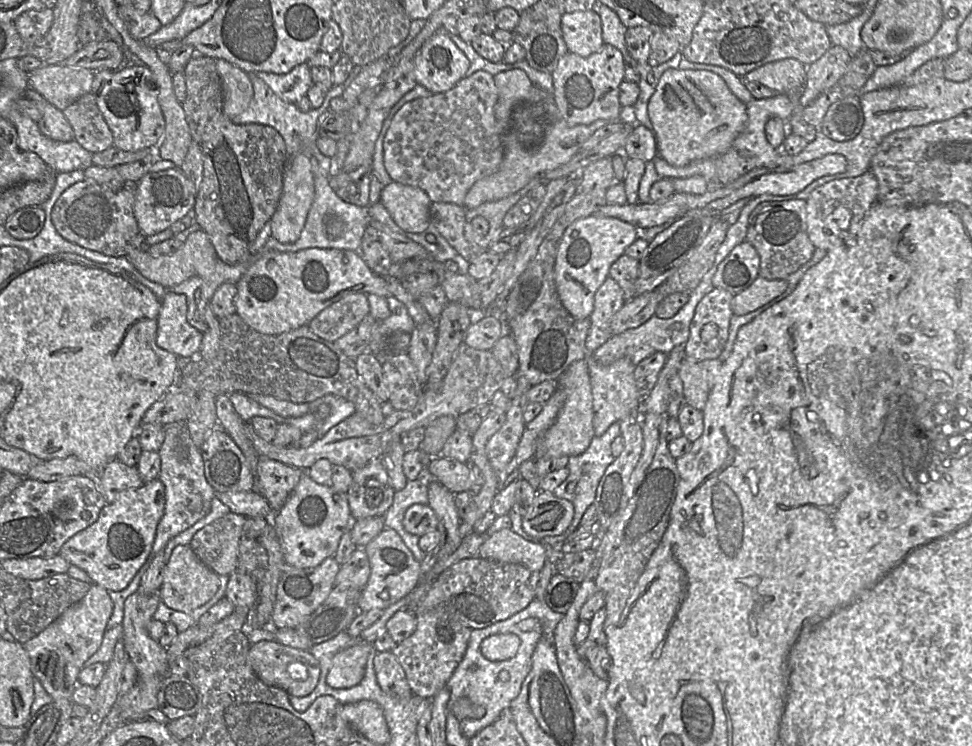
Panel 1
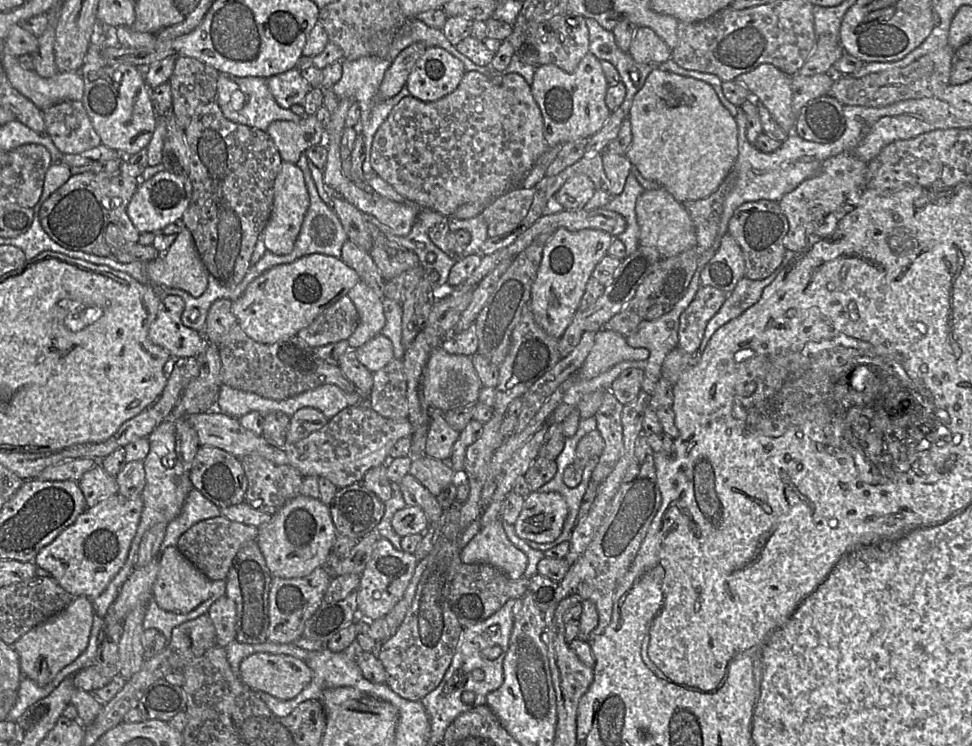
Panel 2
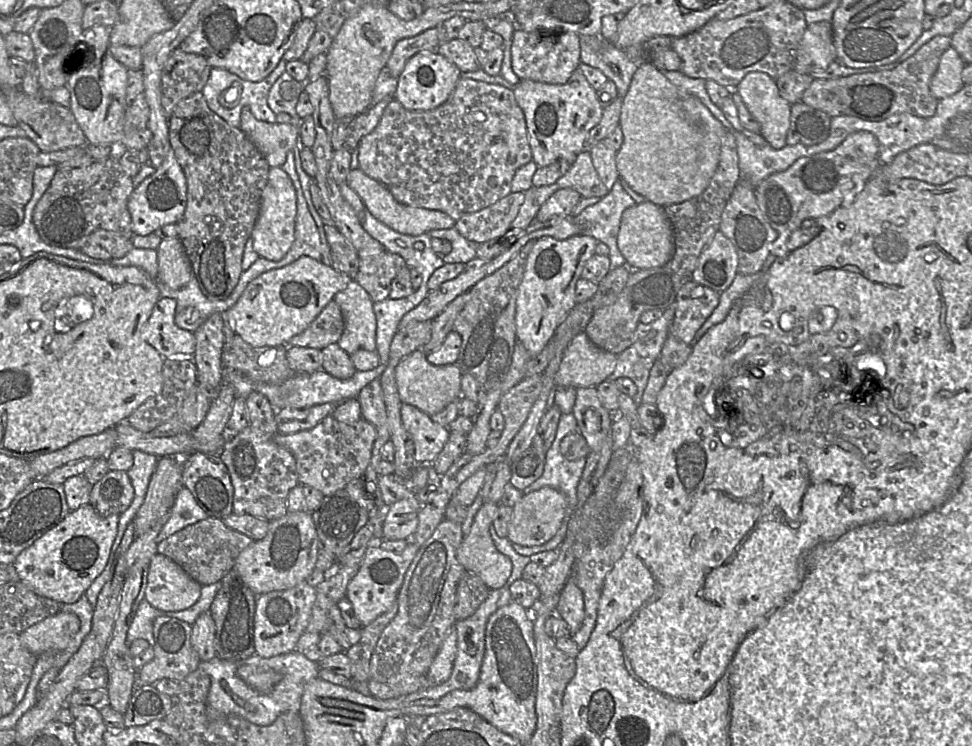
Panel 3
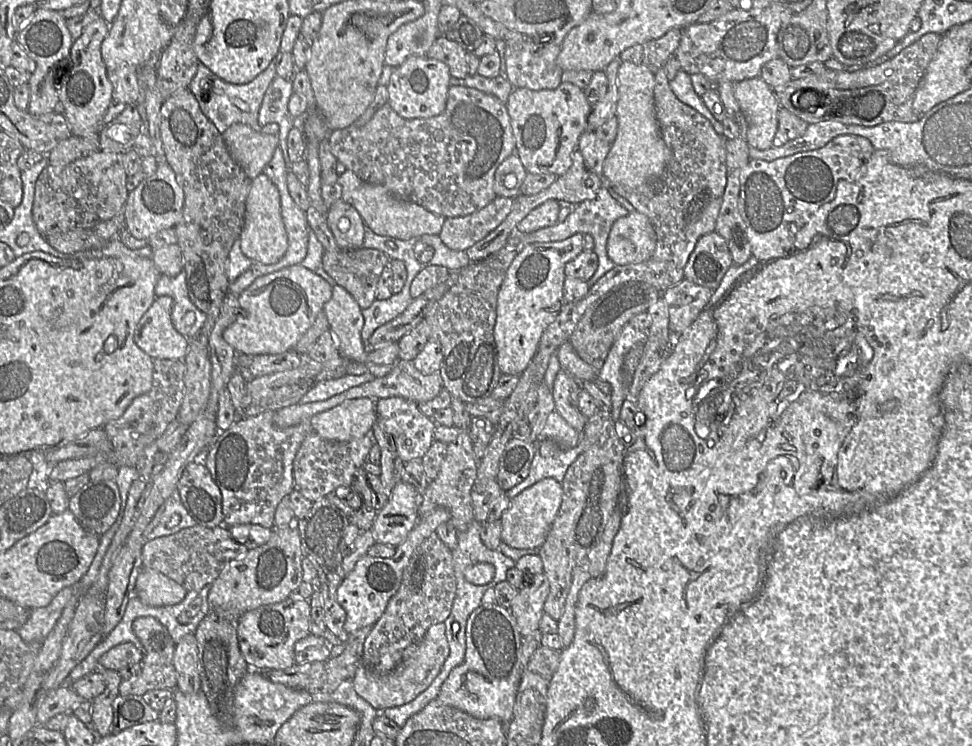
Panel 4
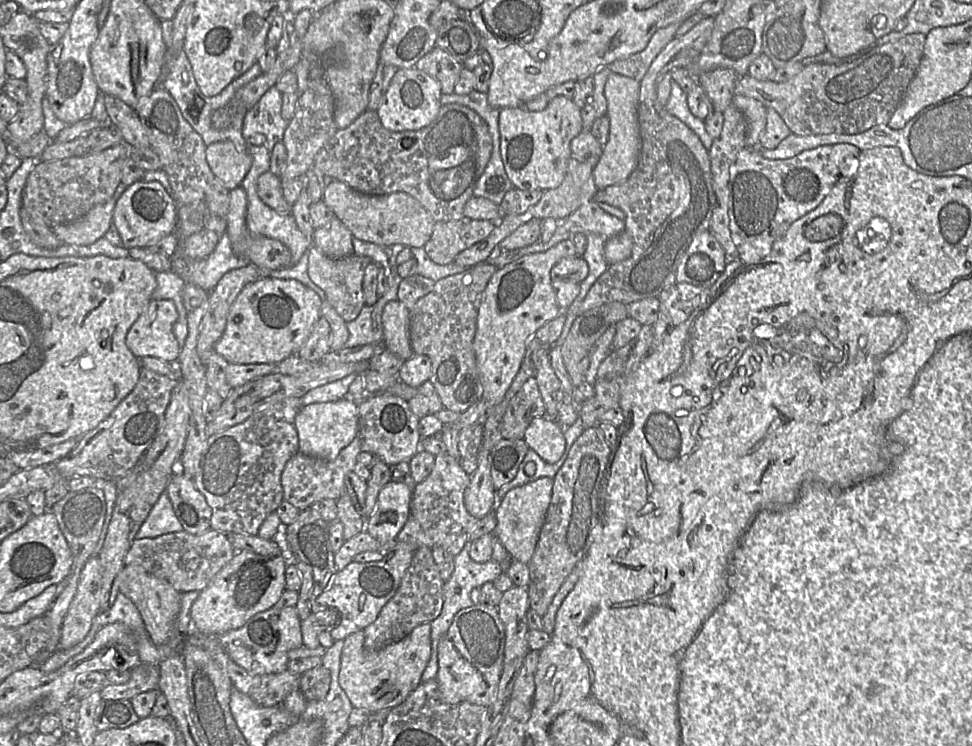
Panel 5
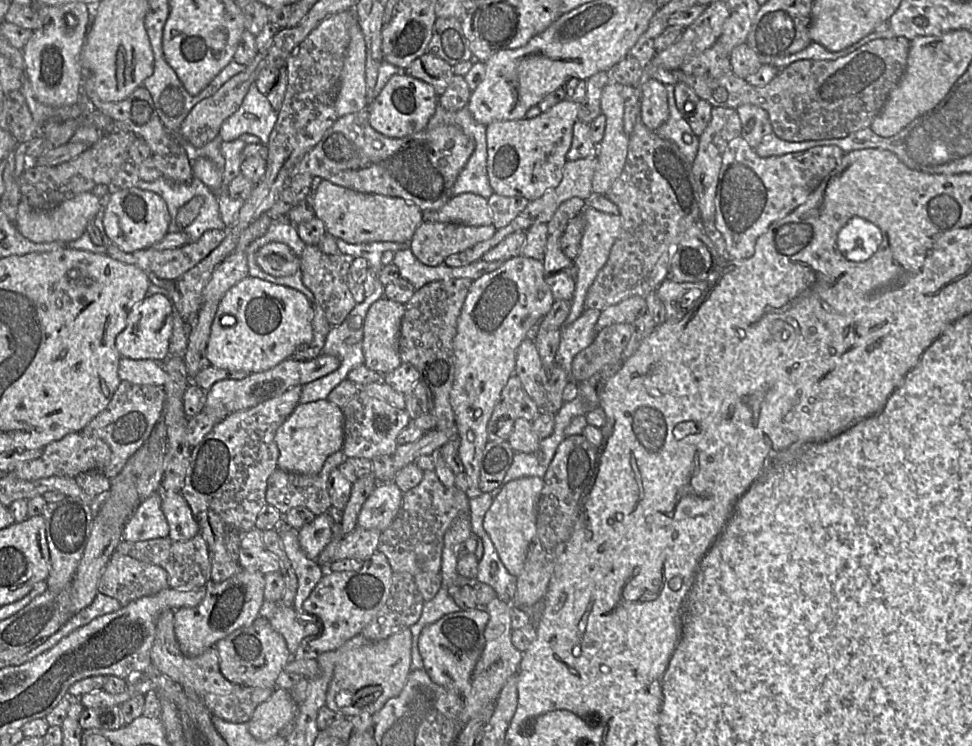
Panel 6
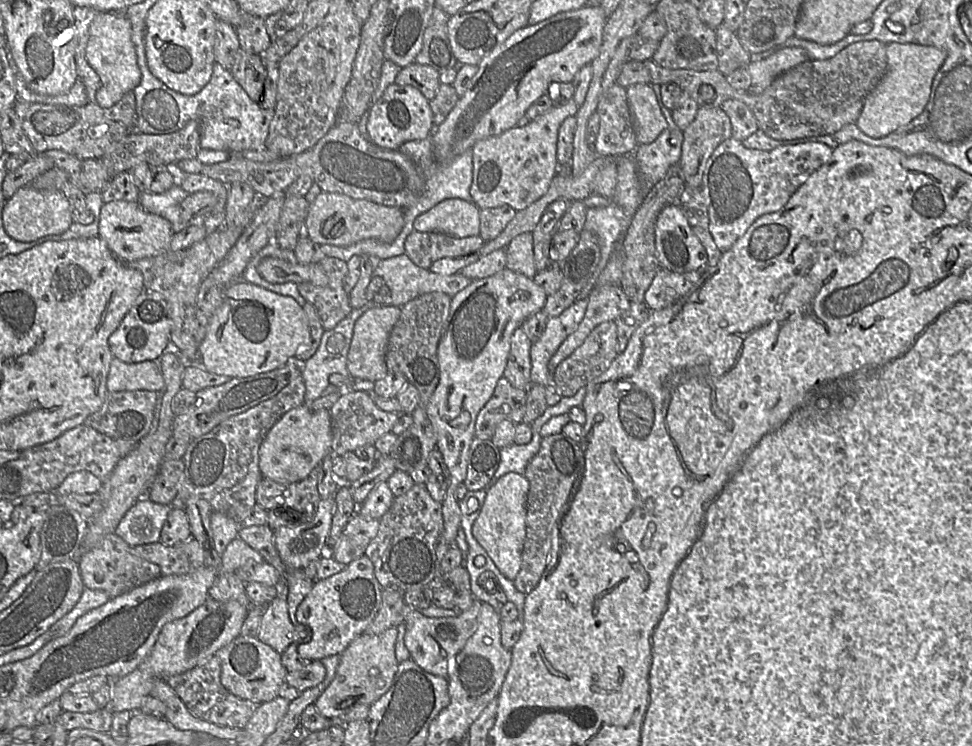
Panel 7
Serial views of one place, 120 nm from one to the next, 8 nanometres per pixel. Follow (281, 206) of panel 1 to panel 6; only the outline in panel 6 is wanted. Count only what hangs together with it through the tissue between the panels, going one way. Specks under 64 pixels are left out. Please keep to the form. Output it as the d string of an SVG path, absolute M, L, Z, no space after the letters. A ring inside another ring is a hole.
M269 242L257 253L259 266L273 276L290 276L300 268L300 258L282 242Z

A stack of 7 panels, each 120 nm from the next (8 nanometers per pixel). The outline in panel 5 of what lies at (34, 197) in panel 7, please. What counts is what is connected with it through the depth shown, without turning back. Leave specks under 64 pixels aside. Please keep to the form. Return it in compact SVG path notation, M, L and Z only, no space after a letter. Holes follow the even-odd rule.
M116 200L92 208L82 218L52 227L57 238L65 245L90 245L104 237L112 226Z

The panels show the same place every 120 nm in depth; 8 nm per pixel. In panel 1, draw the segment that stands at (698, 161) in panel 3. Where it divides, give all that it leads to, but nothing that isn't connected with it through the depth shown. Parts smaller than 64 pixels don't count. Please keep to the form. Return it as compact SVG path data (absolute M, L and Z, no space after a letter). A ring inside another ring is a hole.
M669 69L665 71L647 104L657 156L672 166L685 166L702 159L724 154L743 131L747 121L747 105L739 100L718 75L700 70Z

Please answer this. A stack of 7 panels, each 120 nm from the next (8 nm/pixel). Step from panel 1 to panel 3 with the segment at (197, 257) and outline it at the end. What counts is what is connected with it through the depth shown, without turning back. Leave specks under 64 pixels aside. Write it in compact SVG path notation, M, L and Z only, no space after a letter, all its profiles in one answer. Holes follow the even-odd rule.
M178 237L162 240L157 248L158 280L173 290L186 286L194 277L184 246Z

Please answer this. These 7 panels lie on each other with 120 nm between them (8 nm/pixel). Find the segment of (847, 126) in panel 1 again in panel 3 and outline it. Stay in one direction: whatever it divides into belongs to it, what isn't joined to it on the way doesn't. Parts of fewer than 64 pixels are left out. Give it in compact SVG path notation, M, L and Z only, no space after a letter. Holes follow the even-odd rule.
M802 102L791 105L786 144L816 145L827 139L831 118L827 113Z

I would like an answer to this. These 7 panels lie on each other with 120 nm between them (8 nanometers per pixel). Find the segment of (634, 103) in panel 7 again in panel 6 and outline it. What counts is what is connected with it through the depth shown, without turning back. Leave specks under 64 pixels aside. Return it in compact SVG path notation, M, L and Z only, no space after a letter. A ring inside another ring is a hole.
M649 79L639 86L641 120L652 131L658 129L668 118L668 91L666 85Z

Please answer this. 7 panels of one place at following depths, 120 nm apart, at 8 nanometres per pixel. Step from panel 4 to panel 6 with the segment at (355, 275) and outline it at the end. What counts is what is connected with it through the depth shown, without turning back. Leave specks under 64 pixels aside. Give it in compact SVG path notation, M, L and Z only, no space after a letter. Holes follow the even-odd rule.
M306 245L301 255L302 281L313 292L331 327L343 323L356 305L347 285L348 272L354 259L352 255L342 252L335 255L325 254L317 245Z

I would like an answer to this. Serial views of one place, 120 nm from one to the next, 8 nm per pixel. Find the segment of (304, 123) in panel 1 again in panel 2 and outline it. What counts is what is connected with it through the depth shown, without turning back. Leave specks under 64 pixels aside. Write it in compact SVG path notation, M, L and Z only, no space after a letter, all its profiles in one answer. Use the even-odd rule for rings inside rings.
M256 76L231 77L239 86L239 90L245 94L243 106L239 110L232 110L229 108L229 103L228 105L220 104L217 99L218 94L216 95L216 102L218 103L223 115L230 121L266 131L268 126L274 121L287 120L299 122L302 119L302 117L293 113L290 109L284 109L278 105L267 86L266 78Z

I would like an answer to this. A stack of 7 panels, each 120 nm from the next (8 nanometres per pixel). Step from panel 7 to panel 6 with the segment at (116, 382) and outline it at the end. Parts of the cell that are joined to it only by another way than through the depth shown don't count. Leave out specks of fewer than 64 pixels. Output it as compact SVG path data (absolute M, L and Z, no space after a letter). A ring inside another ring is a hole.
M123 357L119 361L118 376L121 381L154 386L164 386L168 378L167 372L158 361Z

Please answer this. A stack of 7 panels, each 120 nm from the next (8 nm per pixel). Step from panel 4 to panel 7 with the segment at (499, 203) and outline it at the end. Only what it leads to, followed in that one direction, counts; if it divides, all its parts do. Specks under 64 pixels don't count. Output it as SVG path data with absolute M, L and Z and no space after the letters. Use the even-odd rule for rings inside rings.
M413 231L405 240L405 254L418 267L429 269L437 260L477 251L485 243L481 236L454 237L441 232Z

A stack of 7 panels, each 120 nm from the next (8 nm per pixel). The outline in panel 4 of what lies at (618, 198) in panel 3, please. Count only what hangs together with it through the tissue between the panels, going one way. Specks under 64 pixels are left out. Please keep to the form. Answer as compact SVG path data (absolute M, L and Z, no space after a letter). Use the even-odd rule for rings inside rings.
M601 187L593 199L585 200L578 204L563 222L556 222L552 226L544 227L523 235L522 244L516 247L516 249L523 249L525 246L532 243L565 240L577 233L592 235L595 242L593 252L597 254L599 262L596 272L588 280L588 285L591 288L603 275L616 266L607 253L608 236L614 222L618 218L628 215L628 213L627 209L613 198L607 187Z

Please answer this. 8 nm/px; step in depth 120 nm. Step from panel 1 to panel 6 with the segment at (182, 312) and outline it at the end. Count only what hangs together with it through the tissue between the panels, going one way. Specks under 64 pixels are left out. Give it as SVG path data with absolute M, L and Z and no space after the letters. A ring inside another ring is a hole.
M160 293L147 295L136 304L127 317L125 329L115 339L115 346L121 357L134 360L165 361L169 357L173 311L172 301Z

